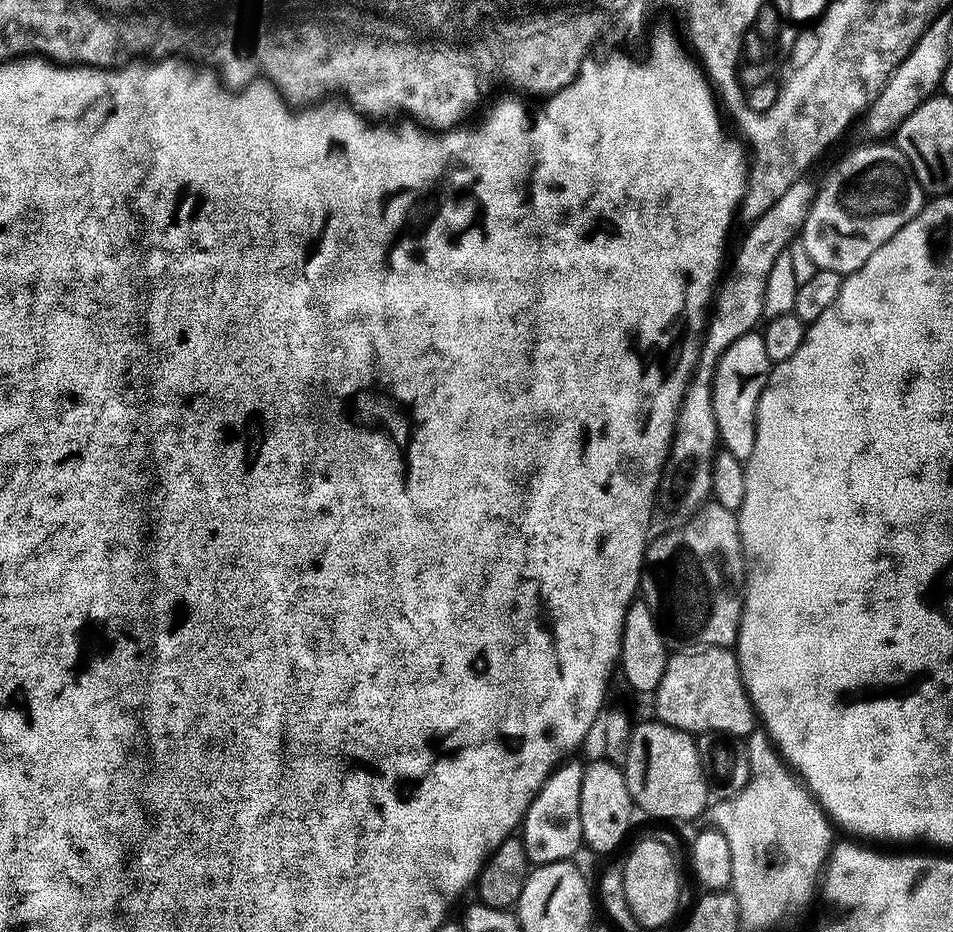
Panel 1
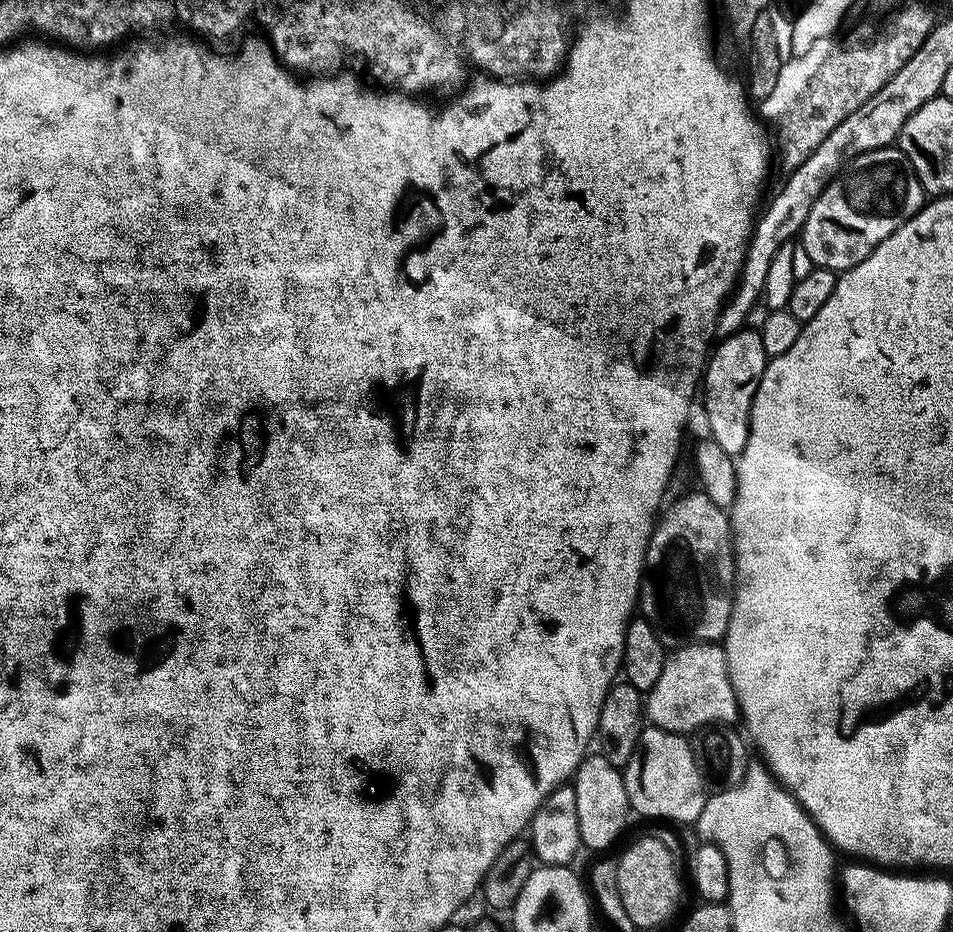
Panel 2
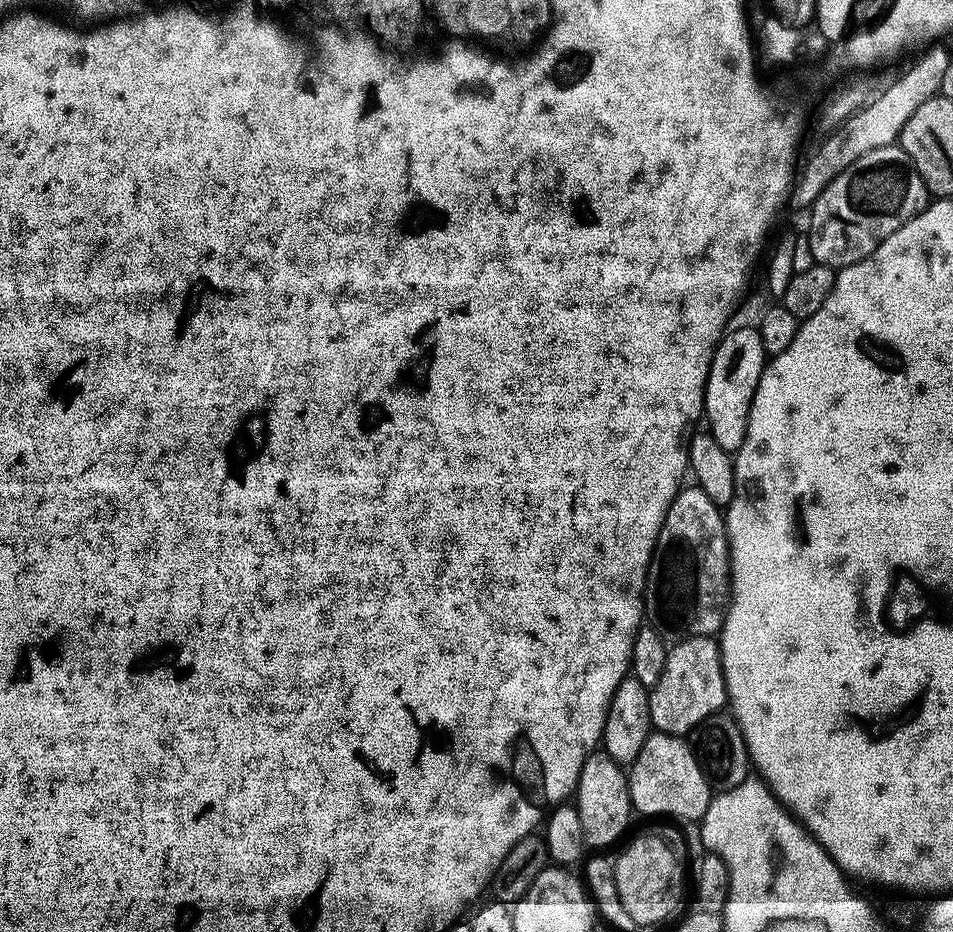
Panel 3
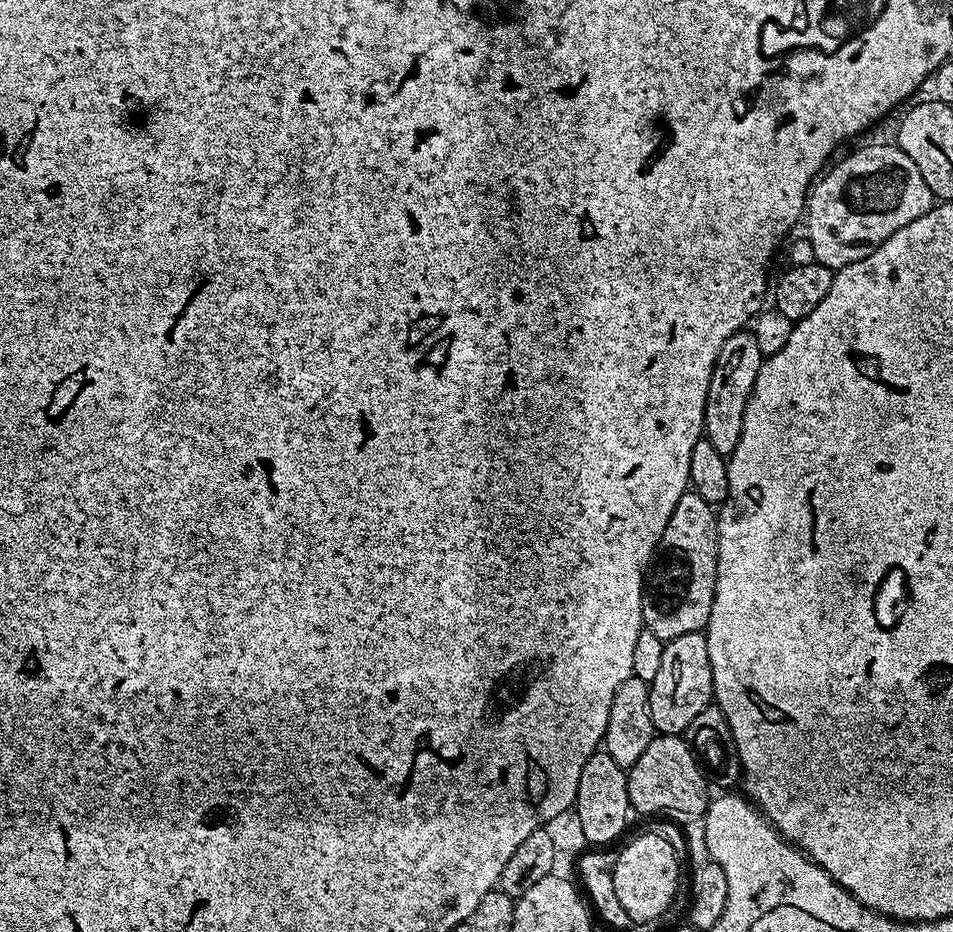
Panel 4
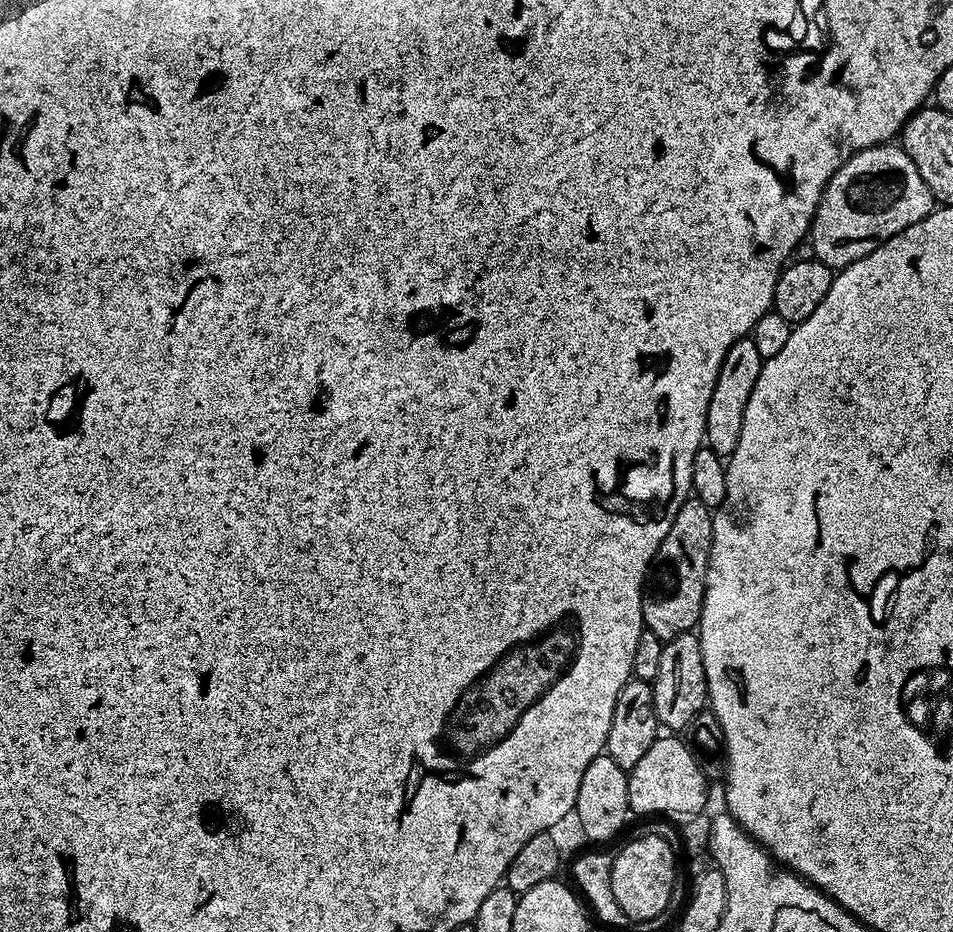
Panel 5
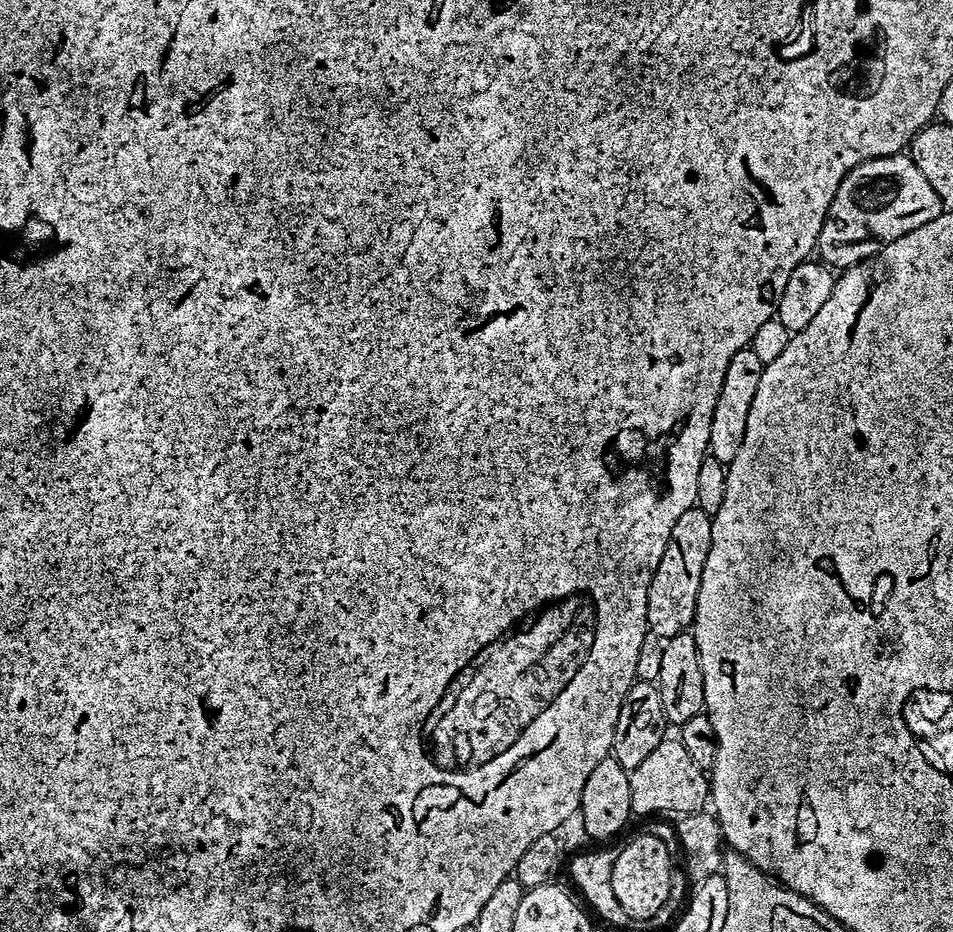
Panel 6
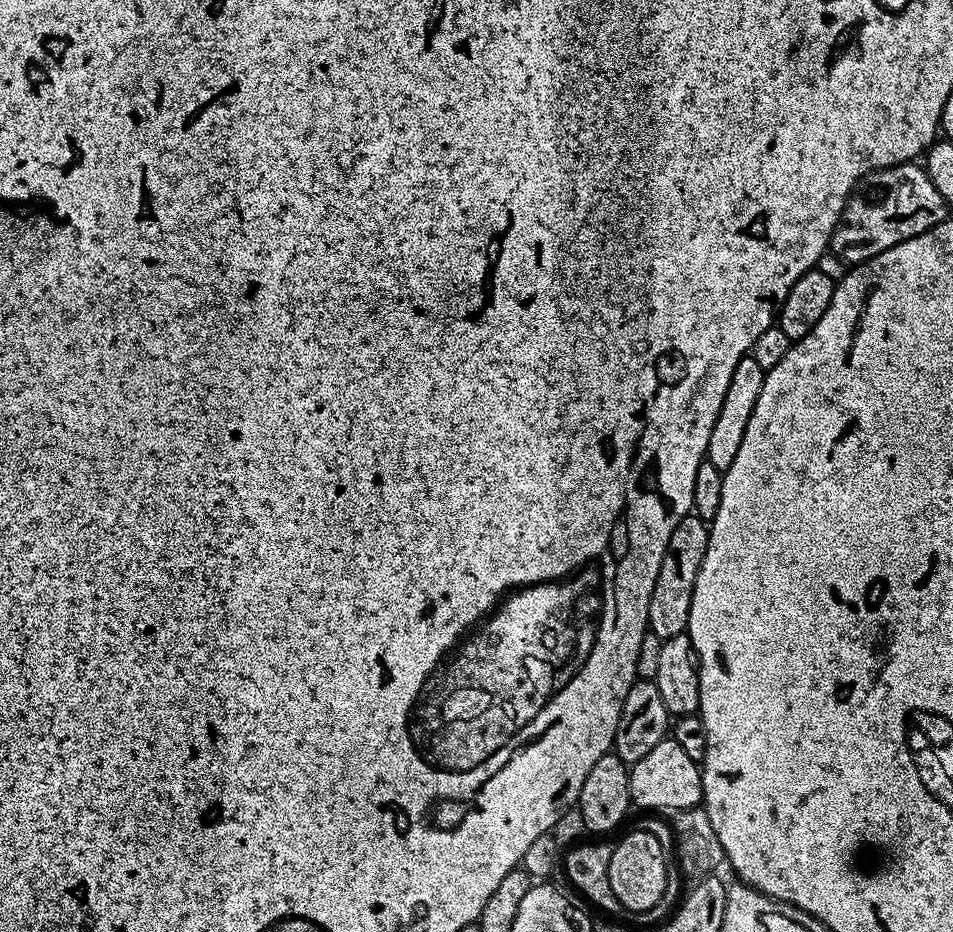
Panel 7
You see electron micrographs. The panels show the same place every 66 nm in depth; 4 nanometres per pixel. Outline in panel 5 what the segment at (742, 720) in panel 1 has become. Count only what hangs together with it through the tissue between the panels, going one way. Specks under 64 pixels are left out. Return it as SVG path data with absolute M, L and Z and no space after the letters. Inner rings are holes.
M695 631L683 632L667 641L662 650L662 662L658 662L658 674L652 684L654 694L654 710L661 725L668 730L684 730L698 713L705 711L708 699L708 683L704 673L702 662L702 650L700 649L700 638Z

